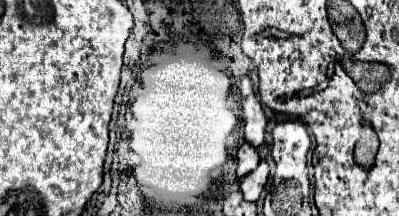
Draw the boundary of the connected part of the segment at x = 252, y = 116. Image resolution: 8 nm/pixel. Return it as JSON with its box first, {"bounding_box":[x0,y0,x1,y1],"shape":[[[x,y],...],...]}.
{"bounding_box":[240,77,268,147],"shape":[[[244,77],[240,83],[240,95],[242,95],[242,113],[244,113],[244,139],[252,147],[260,147],[264,143],[264,131],[268,121],[262,103],[256,99],[248,77]]]}

